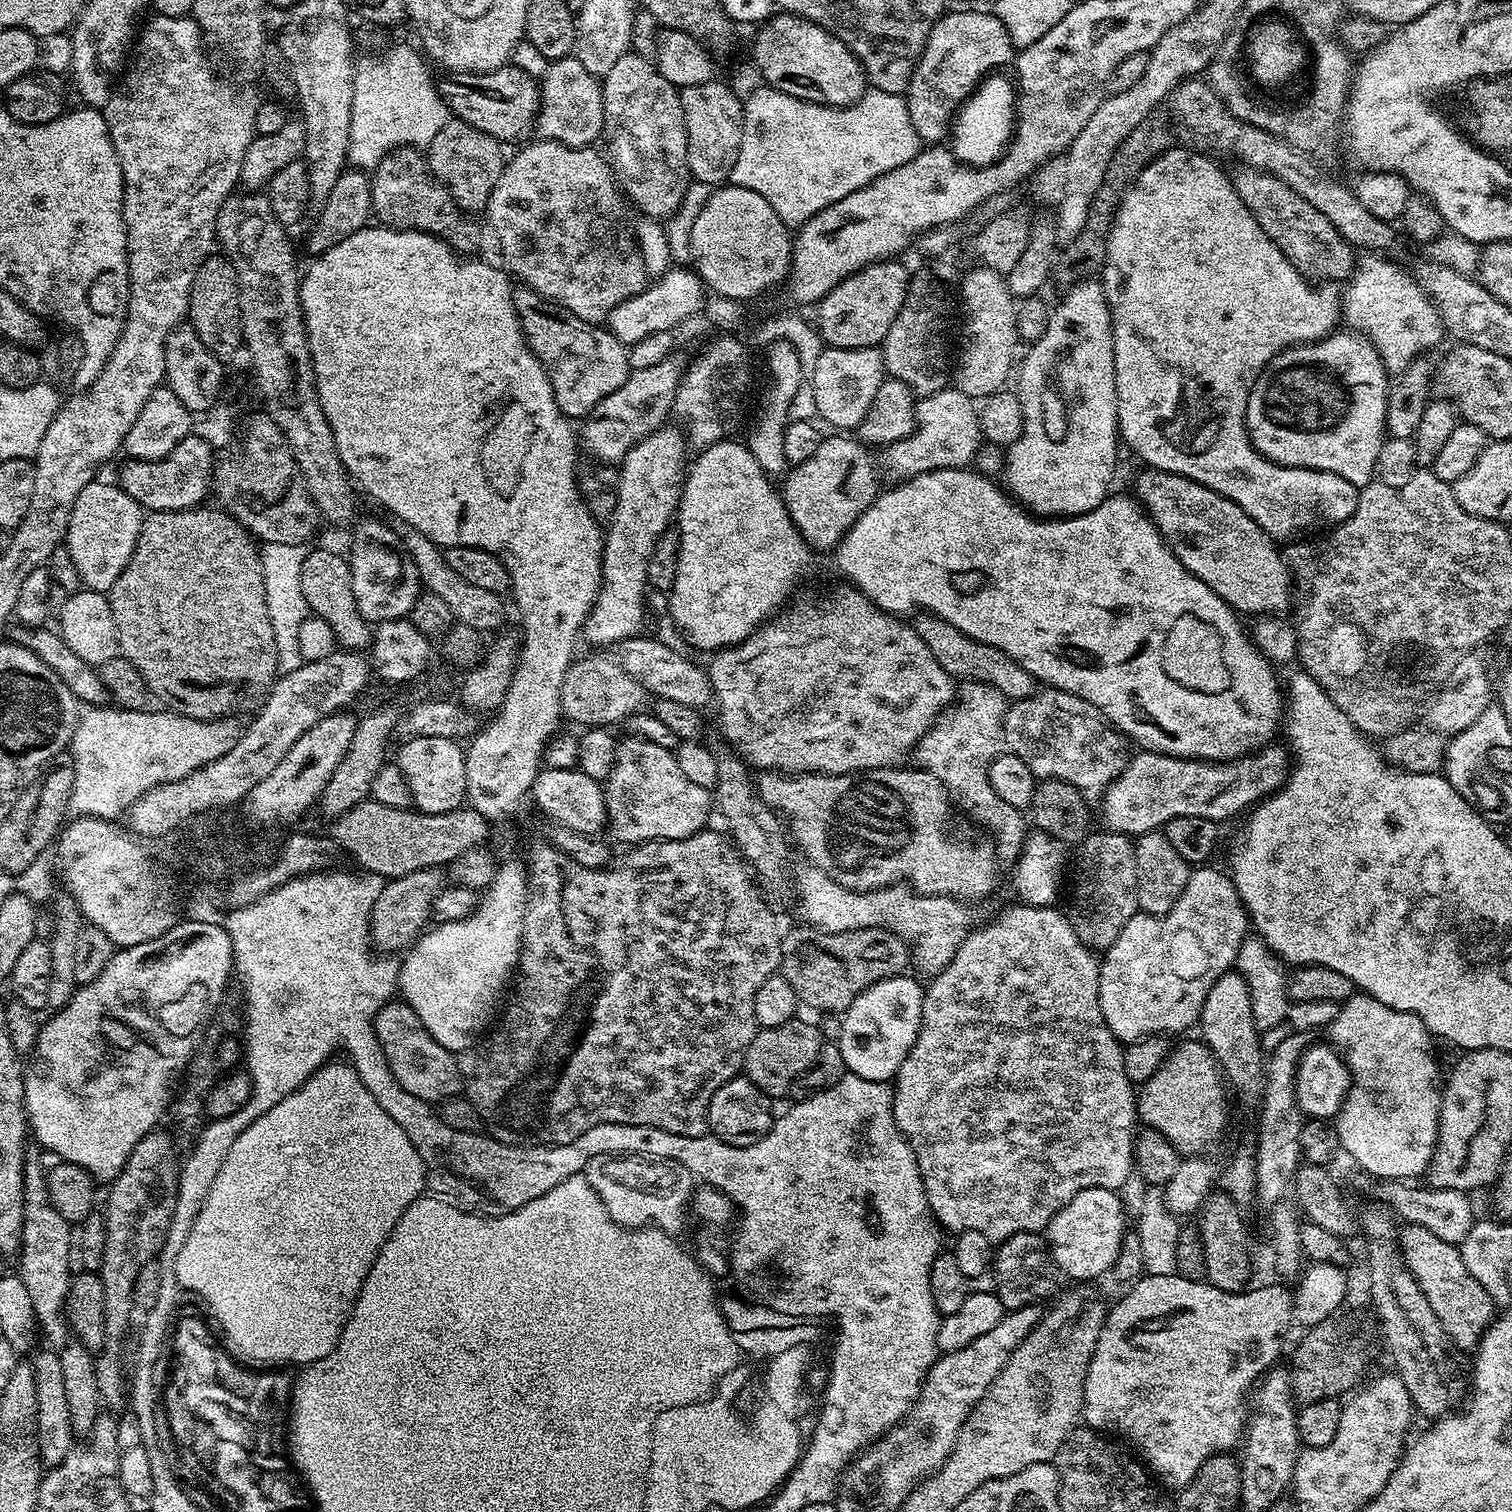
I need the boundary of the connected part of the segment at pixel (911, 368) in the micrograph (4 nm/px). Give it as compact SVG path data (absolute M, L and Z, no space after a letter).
M913 271L908 278L906 302L894 318L894 326L886 334L882 351L884 370L891 379L906 382L917 397L929 396L949 387L950 360L948 340L944 337L944 315L948 312L948 296L944 284L932 272Z

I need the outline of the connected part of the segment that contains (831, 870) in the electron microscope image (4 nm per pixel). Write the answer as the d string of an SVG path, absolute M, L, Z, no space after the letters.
M889 766L887 768L866 768L863 772L843 772L837 776L828 776L825 772L802 772L799 774L789 774L787 772L774 772L771 770L764 770L755 777L756 788L760 792L762 802L766 802L766 806L770 806L772 811L779 814L786 821L787 831L790 833L791 839L798 847L804 851L804 856L809 861L807 862L811 867L817 868L822 874L826 874L830 878L834 878L834 882L838 882L844 888L849 888L855 892L873 892L876 888L888 888L891 884L898 884L901 882L910 882L911 887L915 891L921 892L924 896L952 896L955 900L962 900L965 902L973 902L972 900L984 900L996 888L996 864L998 865L998 857L996 854L995 843L987 835L976 836L971 840L968 836L956 836L956 828L952 825L952 808L954 812L954 801L948 794L948 788L938 778L934 778L934 774L930 774L925 768L919 766L911 766L912 768L900 768L904 766Z

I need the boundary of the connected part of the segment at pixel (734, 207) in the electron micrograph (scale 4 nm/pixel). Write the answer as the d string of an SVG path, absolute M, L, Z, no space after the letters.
M732 183L709 191L702 214L694 218L694 230L690 230L690 250L695 273L715 295L747 302L775 280L787 277L793 237L763 191Z

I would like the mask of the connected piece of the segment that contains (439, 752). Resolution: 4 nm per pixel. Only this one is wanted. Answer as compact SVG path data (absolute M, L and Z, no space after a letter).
M414 738L403 741L399 746L400 753L394 756L394 760L400 765L406 778L415 811L446 814L465 803L468 794L465 749L457 741L446 738Z

